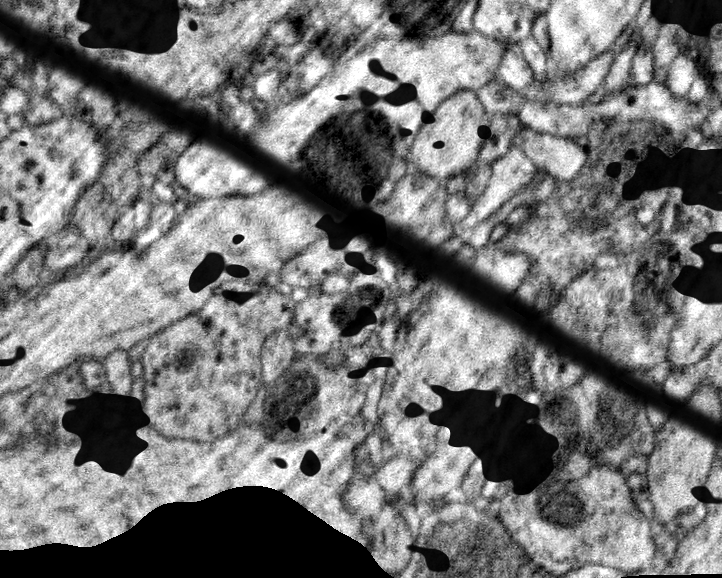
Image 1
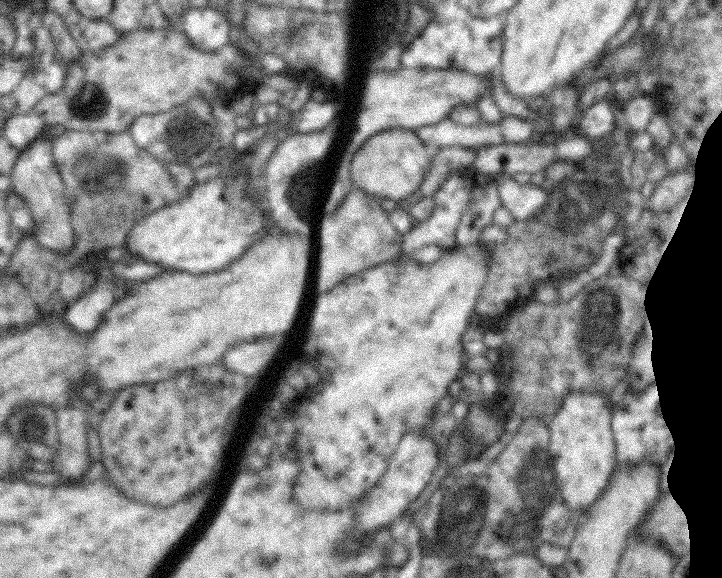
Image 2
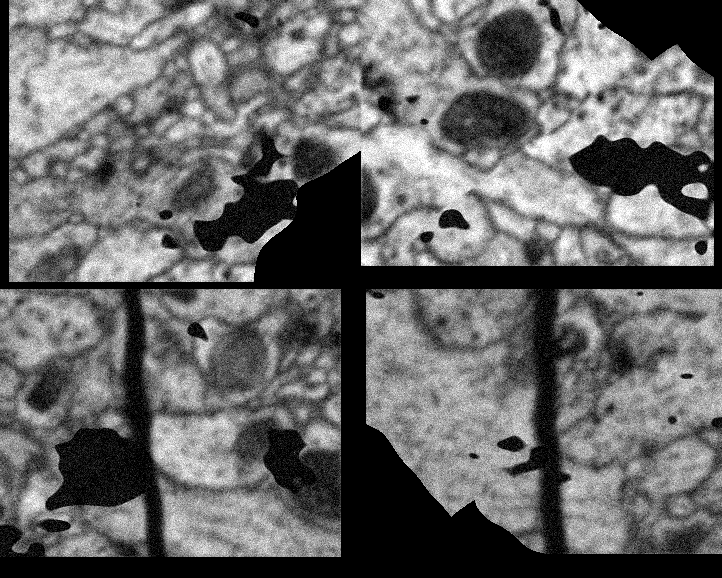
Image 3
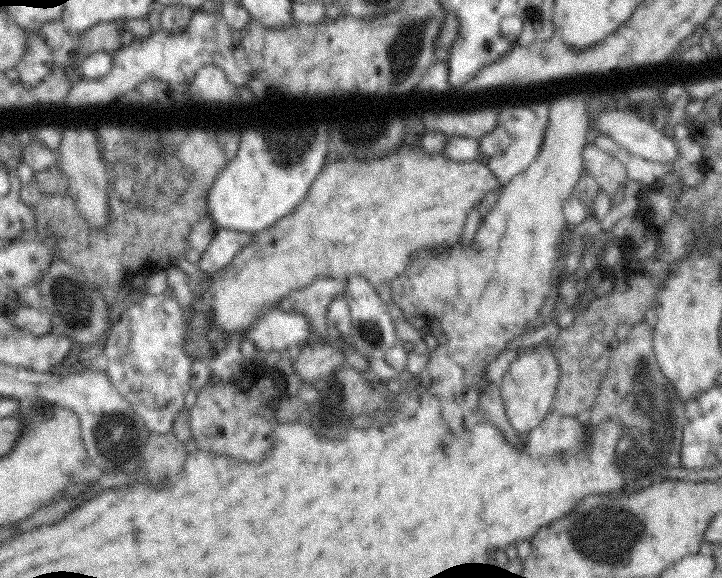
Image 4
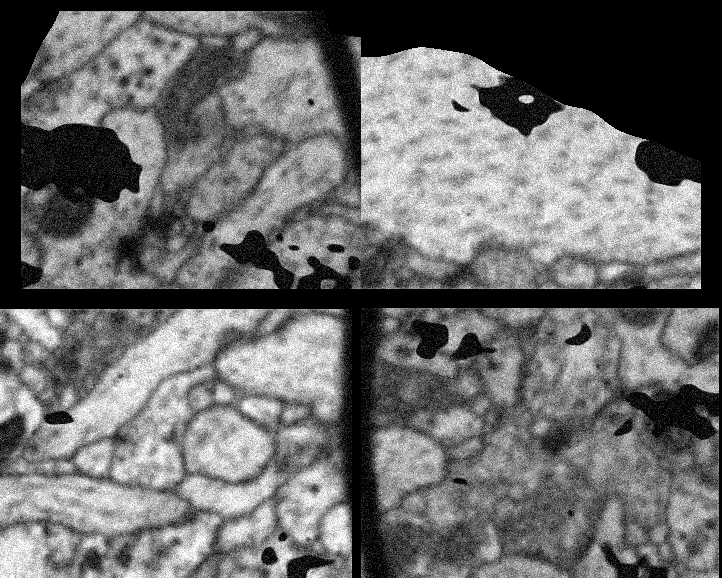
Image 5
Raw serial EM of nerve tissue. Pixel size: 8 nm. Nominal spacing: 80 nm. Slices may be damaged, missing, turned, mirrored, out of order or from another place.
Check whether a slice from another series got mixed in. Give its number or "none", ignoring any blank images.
none

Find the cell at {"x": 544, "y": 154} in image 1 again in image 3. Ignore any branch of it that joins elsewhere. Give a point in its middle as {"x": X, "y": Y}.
{"x": 206, "y": 60}

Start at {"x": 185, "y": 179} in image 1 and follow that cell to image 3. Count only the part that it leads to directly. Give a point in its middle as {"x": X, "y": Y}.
{"x": 233, "y": 448}

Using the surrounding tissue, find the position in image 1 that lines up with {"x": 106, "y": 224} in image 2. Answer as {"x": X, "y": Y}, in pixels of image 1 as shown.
{"x": 166, "y": 148}

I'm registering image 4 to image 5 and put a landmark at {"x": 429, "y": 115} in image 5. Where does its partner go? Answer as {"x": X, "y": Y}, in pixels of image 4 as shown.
{"x": 355, "y": 547}

